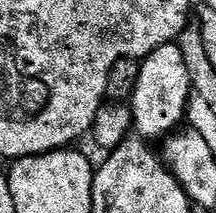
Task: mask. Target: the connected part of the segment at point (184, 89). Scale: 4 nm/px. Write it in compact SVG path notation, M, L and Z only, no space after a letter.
M177 43L165 44L152 50L152 54L148 54L139 63L136 90L128 101L133 131L142 136L159 138L171 135L187 119L187 104L191 95L188 66L184 66L184 54L180 54Z

